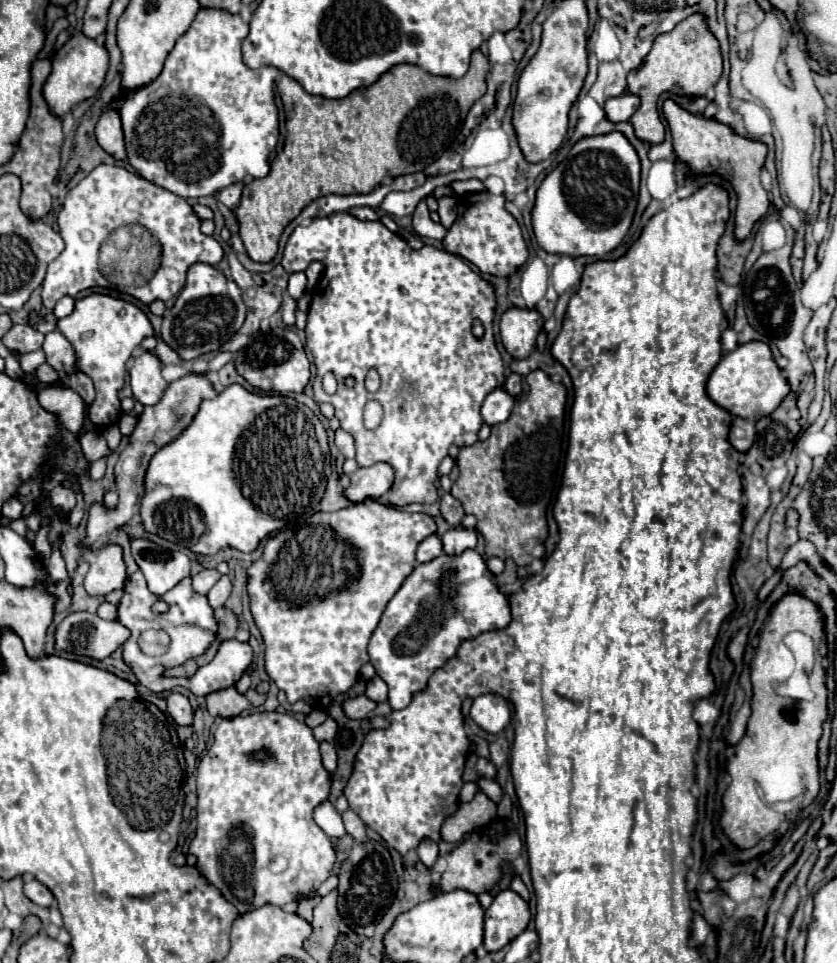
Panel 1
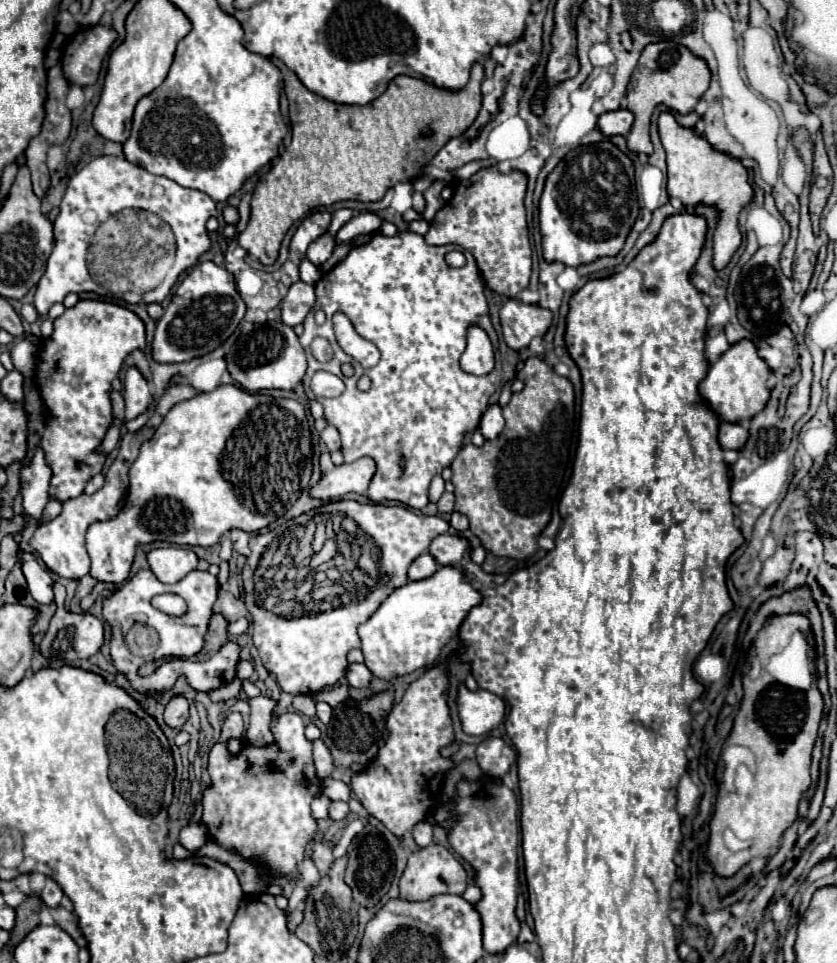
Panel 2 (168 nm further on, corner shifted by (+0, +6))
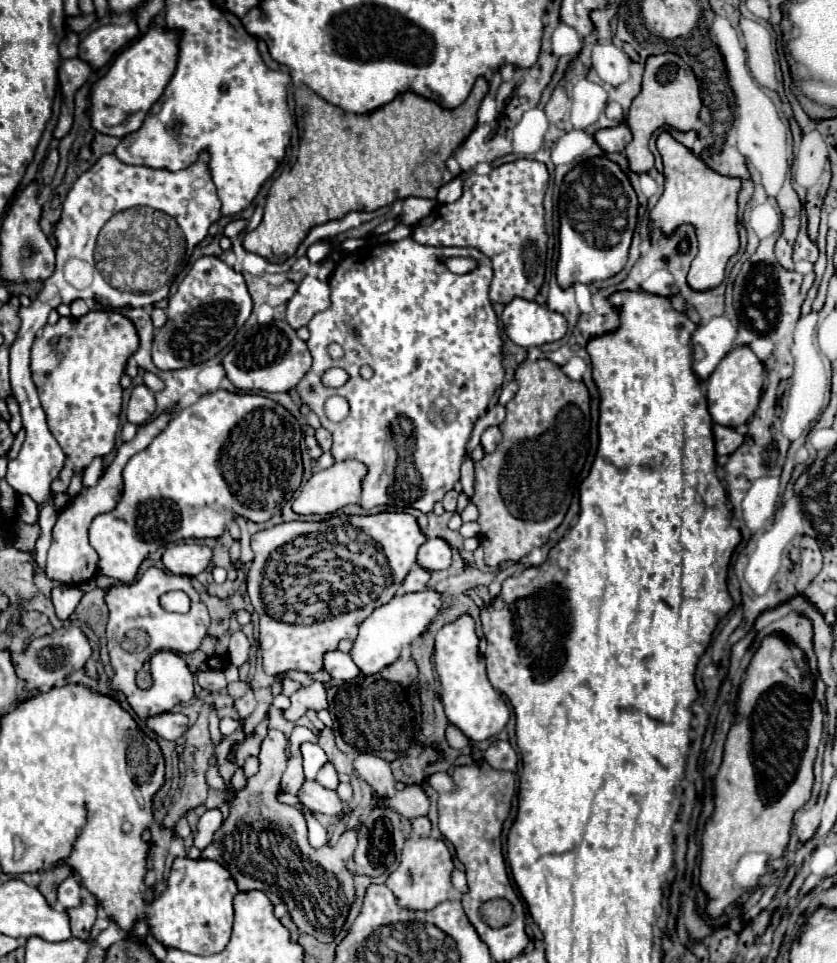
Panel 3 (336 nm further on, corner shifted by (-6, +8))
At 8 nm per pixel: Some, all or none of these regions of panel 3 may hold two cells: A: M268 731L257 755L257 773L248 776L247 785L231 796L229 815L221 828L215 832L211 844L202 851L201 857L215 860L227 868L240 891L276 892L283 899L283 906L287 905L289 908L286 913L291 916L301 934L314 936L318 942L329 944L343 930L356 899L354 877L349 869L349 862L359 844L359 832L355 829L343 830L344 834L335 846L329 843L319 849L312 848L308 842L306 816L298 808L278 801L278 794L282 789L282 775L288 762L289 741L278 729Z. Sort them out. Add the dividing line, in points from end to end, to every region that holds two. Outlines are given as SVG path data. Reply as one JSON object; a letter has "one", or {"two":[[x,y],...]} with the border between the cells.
{"A":"one"}

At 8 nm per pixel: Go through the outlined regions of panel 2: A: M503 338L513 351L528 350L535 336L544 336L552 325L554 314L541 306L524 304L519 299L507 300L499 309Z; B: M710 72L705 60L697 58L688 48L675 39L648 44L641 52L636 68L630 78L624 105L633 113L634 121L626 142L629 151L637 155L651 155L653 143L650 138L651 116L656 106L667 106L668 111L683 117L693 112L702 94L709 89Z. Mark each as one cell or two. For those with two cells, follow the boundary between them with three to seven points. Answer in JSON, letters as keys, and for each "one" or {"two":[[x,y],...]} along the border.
{"A":"one","B":"one"}

